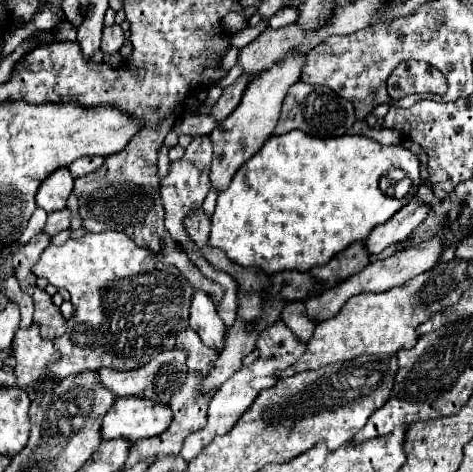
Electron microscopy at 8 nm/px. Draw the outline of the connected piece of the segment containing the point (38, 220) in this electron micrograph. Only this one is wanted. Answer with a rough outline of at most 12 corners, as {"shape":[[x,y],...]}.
{"shape":[[41,207],[31,215],[27,229],[21,235],[21,241],[27,243],[43,229],[47,213]]}

